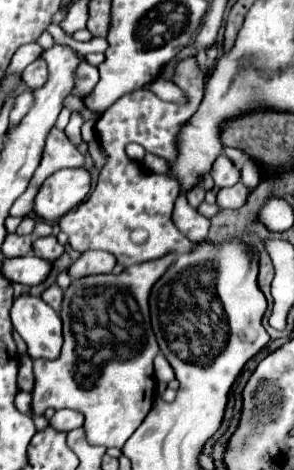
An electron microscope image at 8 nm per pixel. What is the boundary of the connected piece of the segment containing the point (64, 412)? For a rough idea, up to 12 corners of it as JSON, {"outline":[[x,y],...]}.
{"outline":[[73,409],[53,415],[53,429],[67,433],[83,425],[85,417]]}

